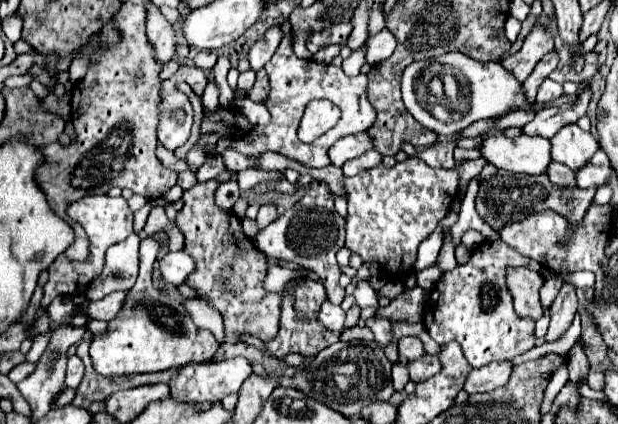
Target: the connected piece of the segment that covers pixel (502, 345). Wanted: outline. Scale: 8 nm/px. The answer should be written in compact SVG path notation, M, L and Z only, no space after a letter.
M492 241L492 245L484 243L480 249L476 249L466 265L444 273L430 293L432 297L424 313L424 323L430 337L440 345L458 341L472 367L482 367L492 361L506 361L534 347L534 321L530 317L518 317L512 307L504 277L508 265L528 265L530 269L540 267L534 259L510 249L510 245L504 241Z

